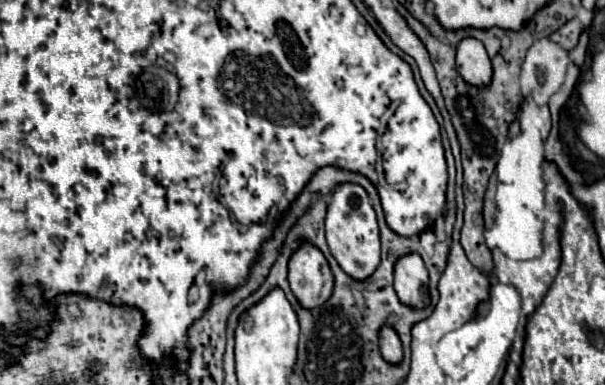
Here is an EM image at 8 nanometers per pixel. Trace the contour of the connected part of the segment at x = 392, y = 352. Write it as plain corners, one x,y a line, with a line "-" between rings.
383,326
381,334
379,334
379,344
381,344
381,354
385,358
385,362
391,364
399,364
403,360
403,348
401,348
401,340
397,336
397,332
391,326

